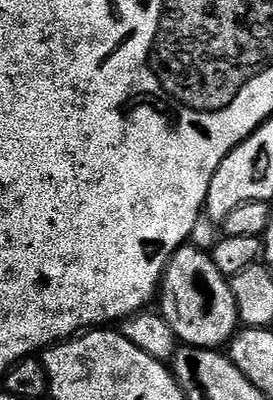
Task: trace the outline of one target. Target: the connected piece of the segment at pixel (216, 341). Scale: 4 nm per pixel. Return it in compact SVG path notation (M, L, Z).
M185 244L172 254L158 291L158 313L185 347L215 350L227 347L238 330L236 305L224 275L214 268L205 251Z

